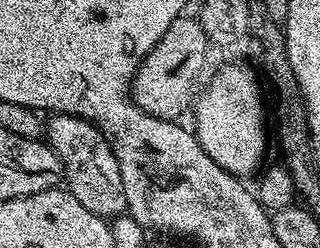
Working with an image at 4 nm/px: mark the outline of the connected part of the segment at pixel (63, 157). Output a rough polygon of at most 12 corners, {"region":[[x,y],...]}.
{"region":[[47,118],[68,192],[94,215],[127,210],[122,171],[98,126]]}

